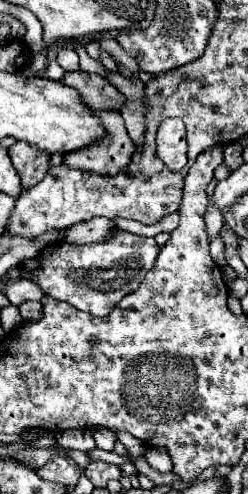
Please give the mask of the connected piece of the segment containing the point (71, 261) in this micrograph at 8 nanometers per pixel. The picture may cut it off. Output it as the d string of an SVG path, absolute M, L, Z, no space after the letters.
M123 232L119 240L107 240L107 244L75 246L53 242L39 256L25 260L19 270L21 278L39 284L47 296L69 302L81 312L107 316L119 300L139 288L145 274L155 266L159 250L161 248L153 238L135 236L129 232Z

